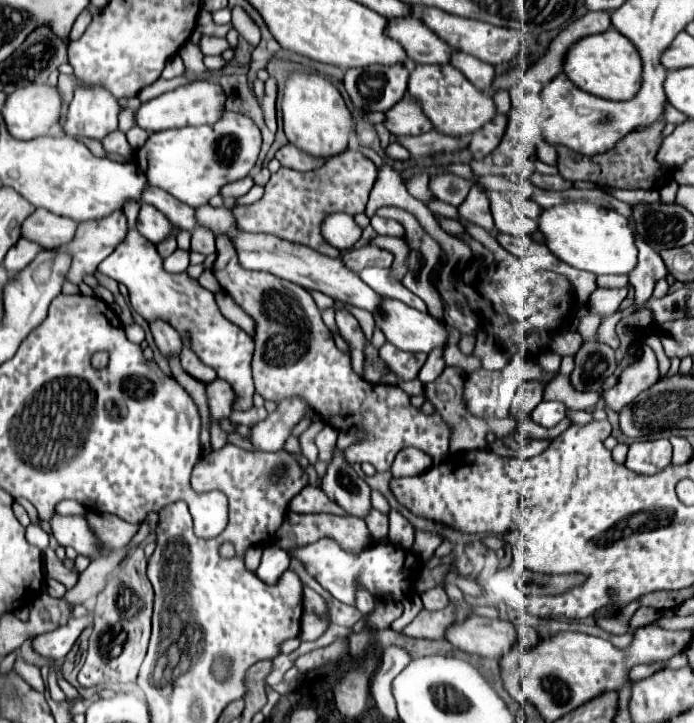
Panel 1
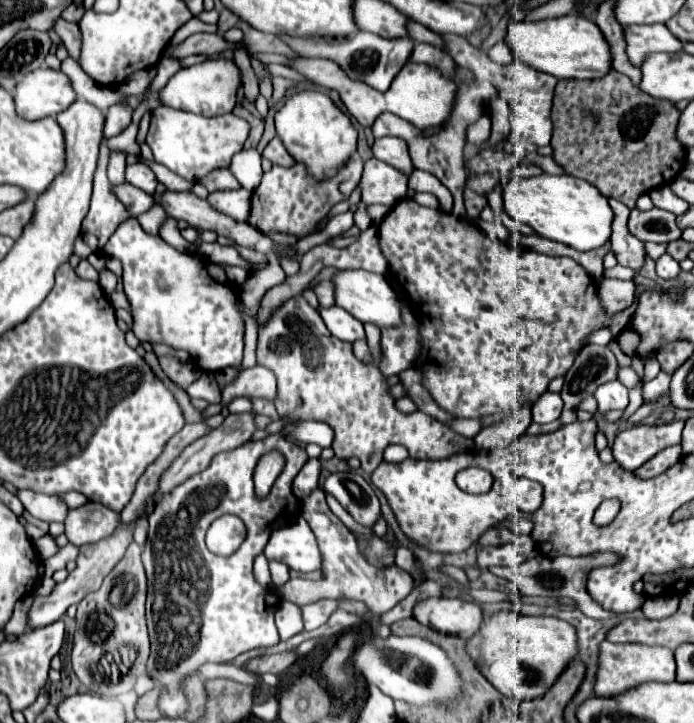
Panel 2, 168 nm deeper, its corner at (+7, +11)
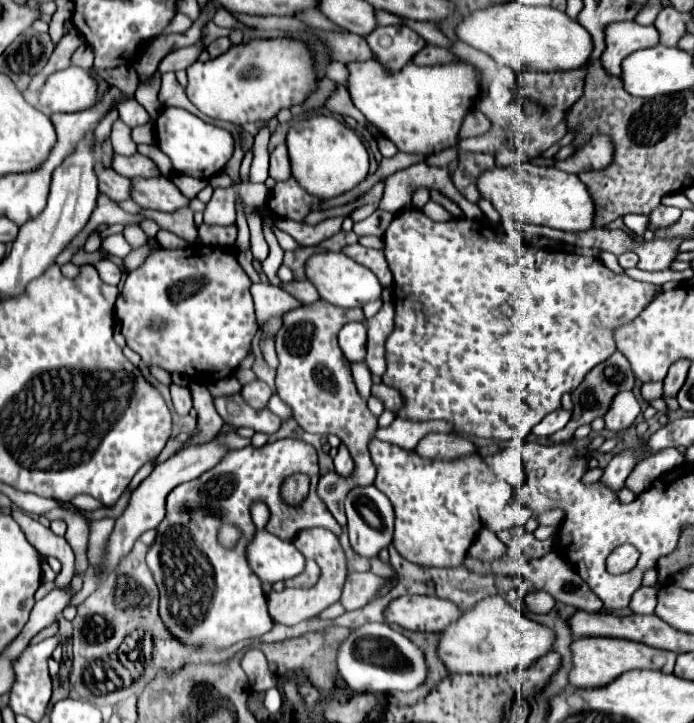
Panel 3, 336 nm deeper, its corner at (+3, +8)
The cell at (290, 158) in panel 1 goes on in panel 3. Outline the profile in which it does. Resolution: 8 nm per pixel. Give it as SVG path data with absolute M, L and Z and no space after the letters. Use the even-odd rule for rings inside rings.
M278 145L278 147L270 153L270 171L268 171L268 175L270 175L272 179L276 179L276 181L286 181L286 179L292 177L286 145Z

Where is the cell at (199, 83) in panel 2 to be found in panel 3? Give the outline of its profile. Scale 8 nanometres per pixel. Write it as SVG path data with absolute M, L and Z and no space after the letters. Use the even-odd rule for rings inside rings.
M254 37L232 45L216 59L192 63L186 93L206 117L242 127L246 123L268 123L280 109L304 103L316 91L316 81L314 57L304 41L294 37Z

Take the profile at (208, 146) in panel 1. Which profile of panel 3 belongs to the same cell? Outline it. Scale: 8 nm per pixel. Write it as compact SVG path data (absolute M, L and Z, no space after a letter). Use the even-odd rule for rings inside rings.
M166 107L160 113L156 127L158 127L158 147L162 153L170 157L178 173L200 177L200 179L210 179L224 169L224 165L230 161L234 153L234 139L226 129L206 123L200 117L180 107Z

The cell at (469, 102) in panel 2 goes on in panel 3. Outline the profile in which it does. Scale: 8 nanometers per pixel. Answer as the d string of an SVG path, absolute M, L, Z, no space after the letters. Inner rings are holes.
M418 163L418 165L412 165L408 169L402 169L402 171L396 171L394 175L390 175L386 179L384 195L382 195L378 207L384 211L390 211L390 213L402 213L402 209L408 211L408 209L412 209L412 205L410 205L412 193L420 187L440 191L450 201L454 201L468 219L480 221L484 217L484 213L480 211L478 205L470 203L464 195L460 195L460 191L454 187L454 183L448 175L448 169L428 167L426 163Z

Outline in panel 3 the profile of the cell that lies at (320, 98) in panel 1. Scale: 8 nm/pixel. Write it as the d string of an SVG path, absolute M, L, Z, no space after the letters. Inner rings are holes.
M314 115L296 123L288 131L288 153L292 165L292 177L298 185L318 197L318 199L332 199L346 191L358 187L368 175L368 151L358 139L355 130L346 127L342 121L328 117L328 115Z

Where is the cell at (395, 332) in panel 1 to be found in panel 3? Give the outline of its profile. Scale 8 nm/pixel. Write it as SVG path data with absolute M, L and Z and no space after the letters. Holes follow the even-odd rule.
M334 251L314 253L304 265L304 273L306 279L318 289L320 297L338 307L364 307L364 303L380 297L382 285L376 279L376 275L372 275L372 271L356 263L354 259L346 257L344 253L334 253Z

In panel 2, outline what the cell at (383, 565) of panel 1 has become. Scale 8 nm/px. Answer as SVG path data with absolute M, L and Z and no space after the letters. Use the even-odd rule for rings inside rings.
M298 518L294 526L280 528L272 532L270 542L264 548L268 560L280 560L288 568L298 572L314 572L322 570L322 556L318 542L308 528L306 520Z

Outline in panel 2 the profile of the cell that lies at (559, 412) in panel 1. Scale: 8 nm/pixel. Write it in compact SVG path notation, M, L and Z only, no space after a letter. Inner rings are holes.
M544 392L532 406L532 422L548 424L560 416L560 408L562 408L560 394Z

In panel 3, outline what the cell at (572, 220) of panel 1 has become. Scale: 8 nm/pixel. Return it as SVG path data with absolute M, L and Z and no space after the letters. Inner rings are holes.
M528 161L518 163L516 167L492 167L486 169L478 179L476 179L478 193L488 199L500 215L512 217L518 223L534 223L534 225L546 225L552 229L560 231L586 231L594 227L594 207L592 207L592 197L588 195L584 183L578 179L578 175L564 173L556 167L538 167Z

